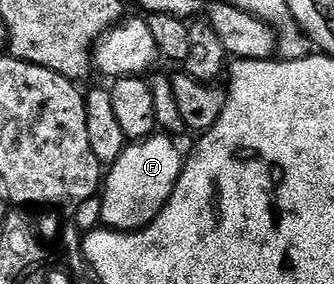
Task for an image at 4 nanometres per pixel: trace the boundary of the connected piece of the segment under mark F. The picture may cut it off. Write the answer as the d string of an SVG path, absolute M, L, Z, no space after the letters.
M153 135L128 144L113 165L107 166L102 181L100 225L117 233L135 233L146 228L172 197L180 178L182 153L168 135Z

